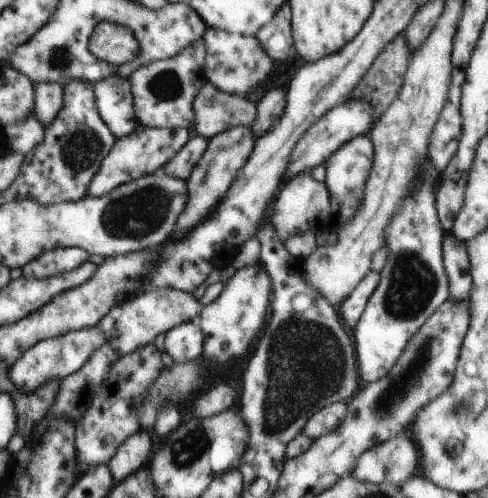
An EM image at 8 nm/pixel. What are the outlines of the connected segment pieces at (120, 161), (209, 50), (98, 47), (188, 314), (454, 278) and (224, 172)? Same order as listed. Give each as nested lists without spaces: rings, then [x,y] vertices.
[[[140,126],[133,134],[116,139],[110,153],[105,156],[98,173],[87,186],[86,197],[102,197],[118,189],[118,186],[162,170],[190,141],[192,131]]]
[[[207,28],[202,38],[205,45],[207,81],[216,89],[246,97],[258,84],[266,80],[268,74],[271,74],[270,70],[274,66],[274,61],[266,55],[254,35],[246,37]]]
[[[103,21],[90,36],[89,50],[99,60],[118,67],[131,62],[139,54],[140,46],[128,26]]]
[[[151,289],[138,293],[132,300],[118,306],[115,314],[113,332],[107,342],[110,343],[119,358],[132,353],[137,347],[153,343],[159,334],[168,333],[180,324],[185,324],[201,316],[202,304],[193,294],[184,294],[180,290]]]
[[[444,232],[443,266],[448,280],[448,291],[452,301],[467,302],[471,290],[469,259],[462,242],[452,234]]]
[[[244,126],[227,129],[209,140],[206,154],[196,164],[192,175],[186,181],[186,210],[183,211],[182,218],[178,218],[176,234],[182,230],[190,230],[190,226],[196,226],[210,210],[214,210],[214,204],[218,204],[218,200],[224,198],[226,190],[230,188],[230,182],[234,180],[234,174],[244,166],[252,148],[254,148],[254,134],[250,128],[244,128]]]

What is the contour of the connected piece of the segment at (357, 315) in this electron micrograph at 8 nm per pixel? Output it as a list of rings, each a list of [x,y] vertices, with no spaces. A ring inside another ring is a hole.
[[[372,270],[361,282],[359,286],[346,298],[338,307],[338,314],[342,325],[348,331],[352,331],[360,321],[364,313],[366,304],[370,296],[374,293],[381,278],[380,271]]]

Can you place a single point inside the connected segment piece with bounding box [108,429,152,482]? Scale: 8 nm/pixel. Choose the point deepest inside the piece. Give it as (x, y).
(132, 455)

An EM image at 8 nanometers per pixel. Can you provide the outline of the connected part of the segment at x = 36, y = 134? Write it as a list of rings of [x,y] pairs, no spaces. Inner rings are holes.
[[[33,114],[24,123],[8,126],[3,131],[8,138],[7,150],[24,156],[42,142],[45,134],[45,128]]]

